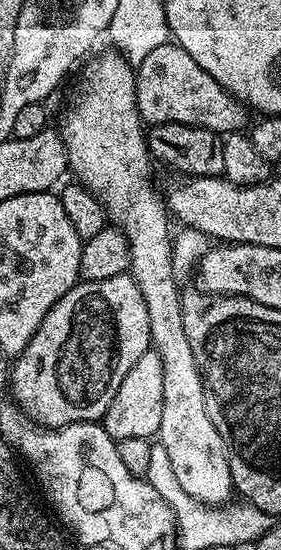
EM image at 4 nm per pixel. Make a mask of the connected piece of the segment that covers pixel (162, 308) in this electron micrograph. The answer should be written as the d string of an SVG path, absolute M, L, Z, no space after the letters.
M117 50L111 52L98 51L84 65L85 73L81 76L81 89L73 100L73 105L65 112L59 131L65 143L65 153L69 159L68 171L73 172L72 179L81 184L105 208L106 217L121 233L129 239L131 258L128 275L139 286L143 300L147 302L147 322L151 322L152 351L159 354L163 362L163 422L159 424L157 436L167 455L171 458L172 469L179 478L187 494L198 502L221 506L234 495L231 466L229 465L229 447L219 434L215 422L211 422L211 414L207 414L205 387L199 374L199 366L195 366L195 354L191 354L191 342L187 338L187 330L183 330L183 310L177 276L173 273L175 261L172 258L173 236L169 224L171 216L160 191L153 189L153 180L149 177L151 157L147 143L147 132L137 109L137 78L134 67Z

